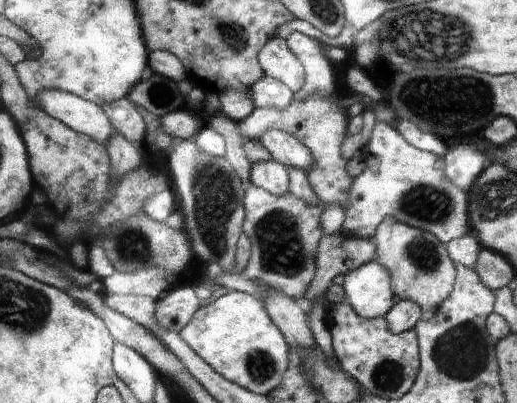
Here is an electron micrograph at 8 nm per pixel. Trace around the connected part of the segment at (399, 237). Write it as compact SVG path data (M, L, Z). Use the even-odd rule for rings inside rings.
M393 217L382 221L371 242L377 249L377 261L385 265L392 274L397 299L409 299L422 308L422 318L434 317L436 310L451 296L455 288L457 264L444 243L429 231L409 226Z

